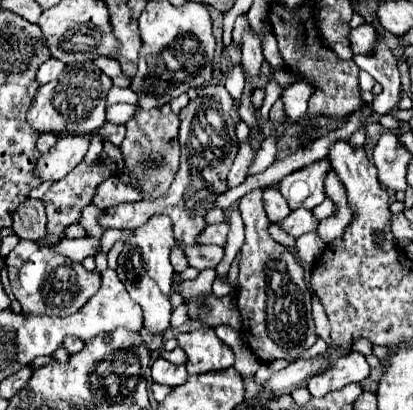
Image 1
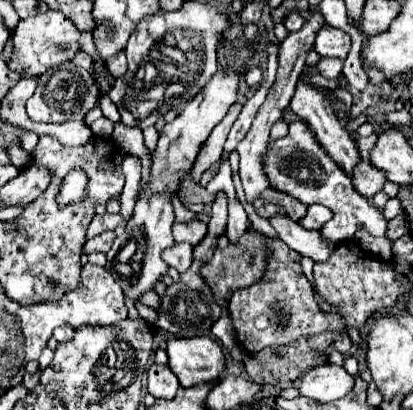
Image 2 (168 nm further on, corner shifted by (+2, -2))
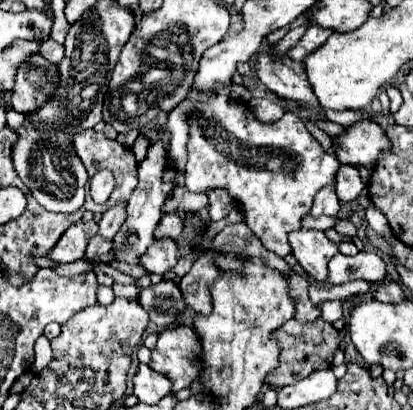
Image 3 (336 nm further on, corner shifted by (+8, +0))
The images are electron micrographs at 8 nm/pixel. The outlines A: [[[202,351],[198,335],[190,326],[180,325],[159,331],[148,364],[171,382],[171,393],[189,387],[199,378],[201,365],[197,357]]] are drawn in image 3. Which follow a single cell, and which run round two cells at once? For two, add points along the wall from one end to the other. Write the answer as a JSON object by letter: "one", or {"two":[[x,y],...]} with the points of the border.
{"A":"one"}

